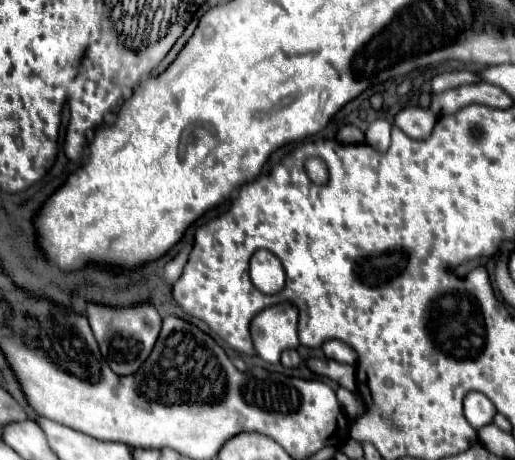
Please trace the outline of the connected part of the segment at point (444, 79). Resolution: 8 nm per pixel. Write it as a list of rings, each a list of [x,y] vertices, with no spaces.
[[[455,70],[455,72],[443,72],[443,74],[437,74],[432,79],[432,94],[437,96],[449,88],[455,88],[455,86],[461,86],[461,84],[469,84],[469,82],[477,82],[477,74],[469,70]]]

